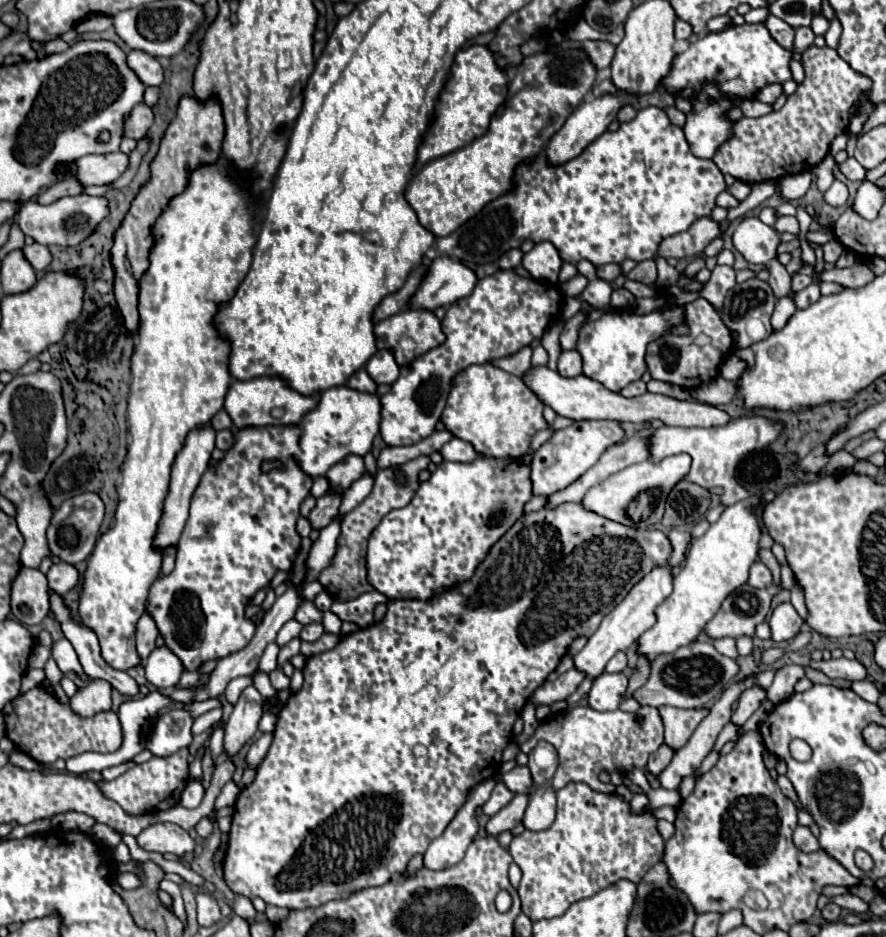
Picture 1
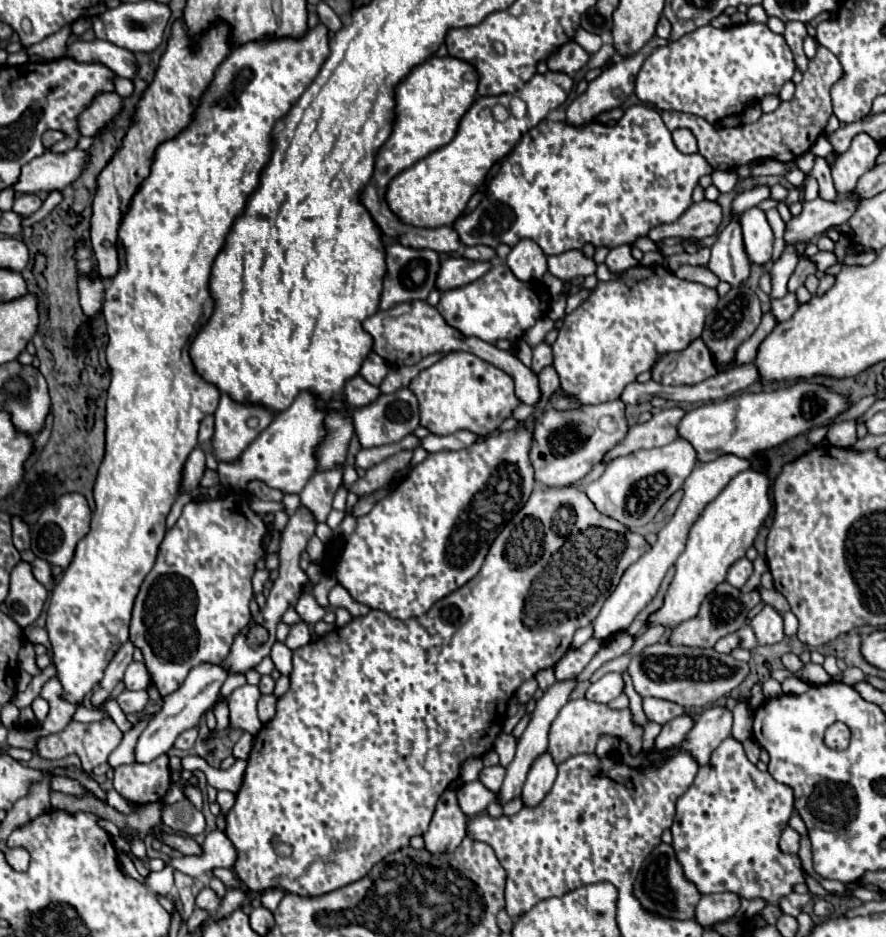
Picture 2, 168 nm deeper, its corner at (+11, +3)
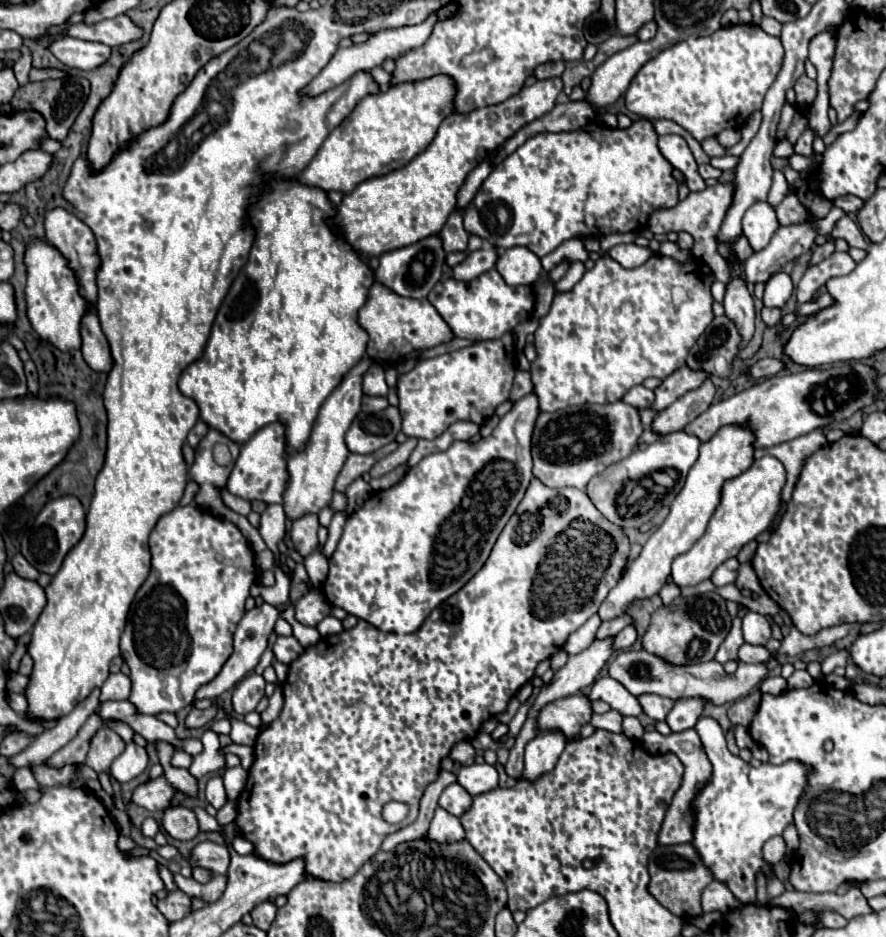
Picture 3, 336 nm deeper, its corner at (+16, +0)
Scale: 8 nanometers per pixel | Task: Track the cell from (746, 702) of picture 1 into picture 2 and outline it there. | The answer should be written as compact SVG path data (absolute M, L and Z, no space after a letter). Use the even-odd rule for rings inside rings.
M711 707L701 713L685 741L665 753L675 755L677 751L689 751L699 765L705 765L709 761L709 755L719 747L719 743L731 735L731 725L733 713L729 709Z

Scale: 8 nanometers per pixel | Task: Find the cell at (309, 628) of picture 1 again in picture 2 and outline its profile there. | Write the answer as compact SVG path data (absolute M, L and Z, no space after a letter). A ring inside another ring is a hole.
M299 621L299 623L295 623L295 625L291 625L291 631L289 631L289 635L287 635L287 641L285 641L285 645L289 647L289 649L297 649L297 647L303 647L305 643L309 643L311 639L309 639L309 625L305 623L305 621Z

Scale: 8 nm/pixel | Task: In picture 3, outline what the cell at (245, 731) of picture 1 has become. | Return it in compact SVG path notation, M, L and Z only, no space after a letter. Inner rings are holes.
M248 674L244 680L238 682L238 686L234 688L234 696L232 696L232 708L236 714L248 714L256 708L256 704L260 702L260 698L264 696L264 686L266 680L262 674Z

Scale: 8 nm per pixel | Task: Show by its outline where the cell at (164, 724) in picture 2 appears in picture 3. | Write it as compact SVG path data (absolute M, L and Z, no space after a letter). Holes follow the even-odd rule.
M130 742L126 744L124 754L116 758L110 766L110 776L114 776L118 782L128 782L136 776L140 776L148 766L148 754L142 746Z

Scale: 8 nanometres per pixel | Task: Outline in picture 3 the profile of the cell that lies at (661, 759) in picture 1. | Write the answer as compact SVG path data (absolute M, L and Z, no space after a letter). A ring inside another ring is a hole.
M680 698L668 714L668 726L672 728L672 732L682 732L692 728L706 704L708 702L704 698Z

